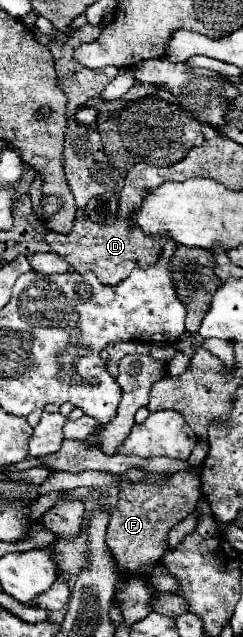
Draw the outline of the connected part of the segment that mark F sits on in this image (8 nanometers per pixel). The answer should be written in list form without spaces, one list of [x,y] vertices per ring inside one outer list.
[[[180,472],[172,474],[168,482],[124,482],[118,490],[118,504],[108,524],[108,548],[118,562],[118,570],[130,574],[148,574],[152,572],[152,566],[164,556],[166,538],[172,526],[188,518],[188,514],[192,514],[196,508],[196,502],[202,496],[200,478],[196,478],[196,474]]]

